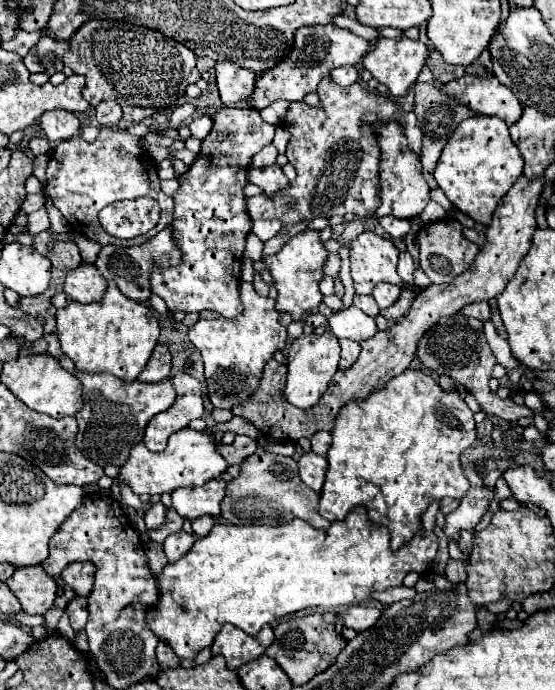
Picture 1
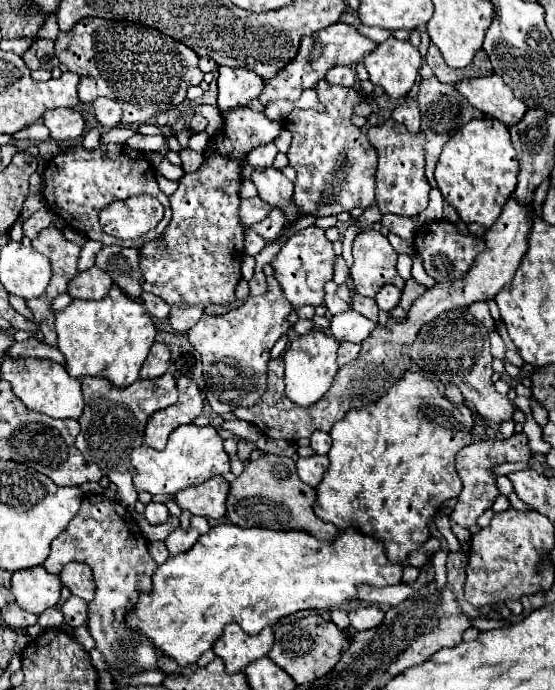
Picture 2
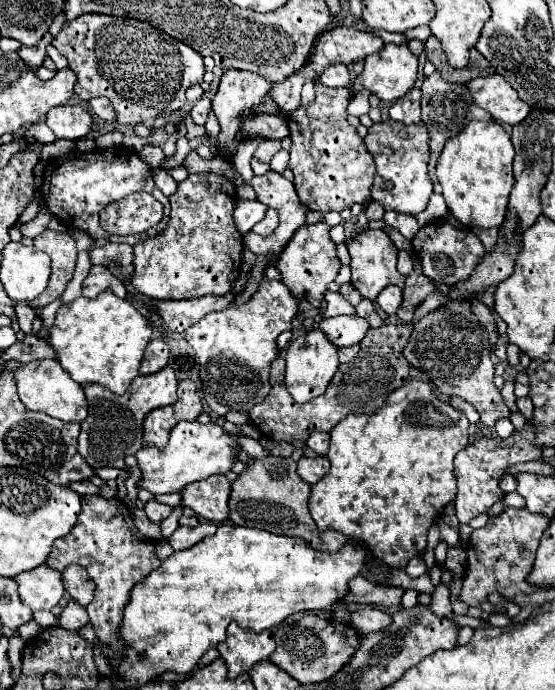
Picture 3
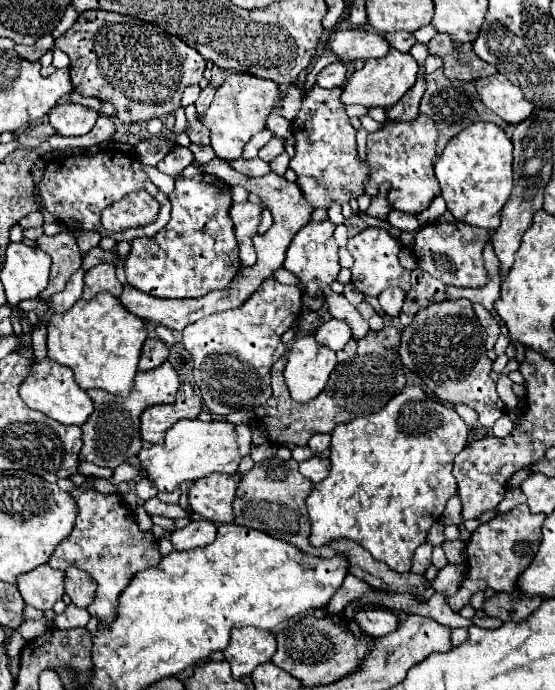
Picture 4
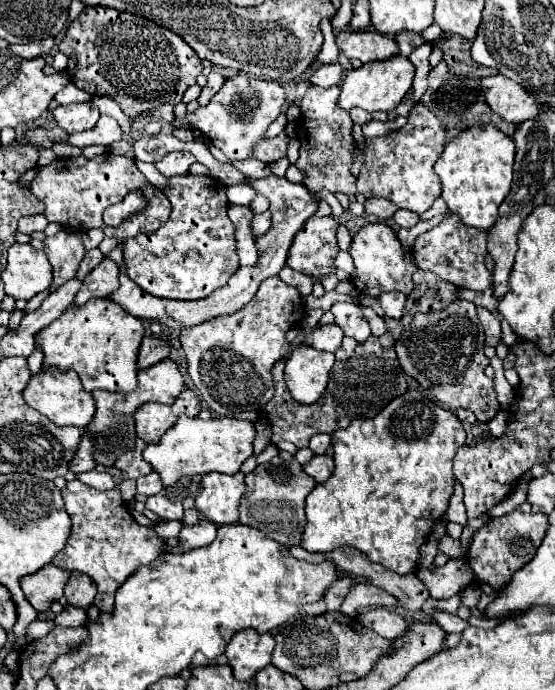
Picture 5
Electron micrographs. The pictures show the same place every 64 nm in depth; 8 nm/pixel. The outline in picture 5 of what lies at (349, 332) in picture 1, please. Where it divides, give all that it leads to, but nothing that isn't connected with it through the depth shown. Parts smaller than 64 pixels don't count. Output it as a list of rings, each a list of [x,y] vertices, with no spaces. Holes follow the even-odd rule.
[[[326,324],[318,326],[308,338],[306,344],[314,346],[316,350],[326,350],[326,352],[336,352],[344,340],[344,330],[338,324]]]

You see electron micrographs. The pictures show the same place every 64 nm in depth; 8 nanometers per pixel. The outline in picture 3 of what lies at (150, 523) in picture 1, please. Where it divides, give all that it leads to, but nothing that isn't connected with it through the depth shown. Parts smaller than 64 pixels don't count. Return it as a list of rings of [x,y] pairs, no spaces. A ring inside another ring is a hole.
[[[150,500],[150,502],[146,502],[146,506],[144,506],[144,512],[146,512],[146,516],[150,518],[150,522],[154,522],[154,524],[160,524],[162,520],[166,520],[168,516],[170,516],[170,506],[166,506],[166,504],[160,504],[160,502],[156,502],[156,500]]]

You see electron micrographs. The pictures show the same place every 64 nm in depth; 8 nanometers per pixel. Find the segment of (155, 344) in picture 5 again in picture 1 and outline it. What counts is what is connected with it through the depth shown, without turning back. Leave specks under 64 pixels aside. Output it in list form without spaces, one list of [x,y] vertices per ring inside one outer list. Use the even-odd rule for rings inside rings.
[[[158,344],[146,364],[146,368],[140,372],[140,382],[162,382],[170,376],[170,352],[164,344]]]

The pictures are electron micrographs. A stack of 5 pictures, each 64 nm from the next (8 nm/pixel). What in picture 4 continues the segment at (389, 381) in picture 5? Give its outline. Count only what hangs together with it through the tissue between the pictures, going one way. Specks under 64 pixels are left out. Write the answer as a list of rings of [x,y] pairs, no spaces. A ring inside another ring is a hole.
[[[386,326],[380,332],[368,332],[364,338],[358,340],[360,346],[356,350],[356,356],[346,362],[344,366],[338,364],[334,372],[330,374],[330,380],[322,394],[306,404],[294,402],[288,394],[286,382],[282,378],[282,372],[286,368],[286,358],[280,358],[272,366],[272,396],[268,398],[266,404],[260,408],[254,408],[256,418],[266,426],[268,440],[274,444],[296,444],[304,446],[312,434],[316,432],[332,432],[336,424],[348,422],[358,416],[368,416],[372,412],[378,412],[380,408],[386,406],[386,402],[402,392],[406,384],[406,374],[404,374],[404,364],[398,356],[400,348],[400,330],[394,326]]]

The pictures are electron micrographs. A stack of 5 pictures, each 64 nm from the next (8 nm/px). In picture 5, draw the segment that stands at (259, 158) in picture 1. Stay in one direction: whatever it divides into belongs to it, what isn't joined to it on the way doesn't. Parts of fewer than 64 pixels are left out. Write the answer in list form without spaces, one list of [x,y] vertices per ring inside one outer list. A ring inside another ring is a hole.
[[[238,74],[234,78],[228,78],[220,92],[210,100],[206,108],[198,108],[194,112],[186,114],[184,128],[200,130],[204,132],[210,142],[222,150],[232,160],[246,160],[246,158],[258,158],[265,164],[271,164],[286,156],[288,140],[294,138],[294,132],[282,132],[272,140],[264,140],[262,134],[268,130],[270,122],[278,118],[286,104],[284,88],[278,82],[262,80],[262,78],[250,78],[244,74]]]

